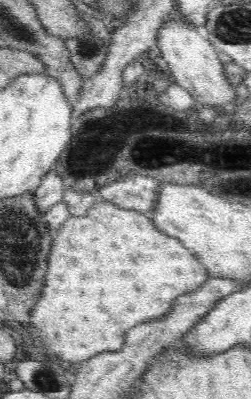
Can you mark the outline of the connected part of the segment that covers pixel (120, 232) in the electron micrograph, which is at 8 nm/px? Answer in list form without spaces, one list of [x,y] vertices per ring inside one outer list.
[[[98,199],[88,213],[83,216],[70,216],[62,225],[57,229],[53,236],[52,251],[50,251],[50,259],[48,259],[48,271],[46,271],[46,283],[42,287],[42,295],[38,297],[38,303],[32,307],[32,313],[29,314],[28,324],[24,326],[29,329],[30,337],[34,342],[32,353],[36,353],[39,357],[47,360],[53,360],[64,368],[68,362],[83,362],[95,355],[107,351],[118,351],[124,341],[124,333],[134,327],[140,325],[144,321],[155,320],[162,317],[172,309],[172,303],[178,295],[188,295],[196,289],[200,289],[202,284],[210,279],[210,275],[206,267],[200,263],[198,258],[179,240],[175,237],[170,237],[162,233],[159,229],[154,227],[152,220],[147,214],[142,212],[122,209],[120,206],[113,204],[110,201]]]

